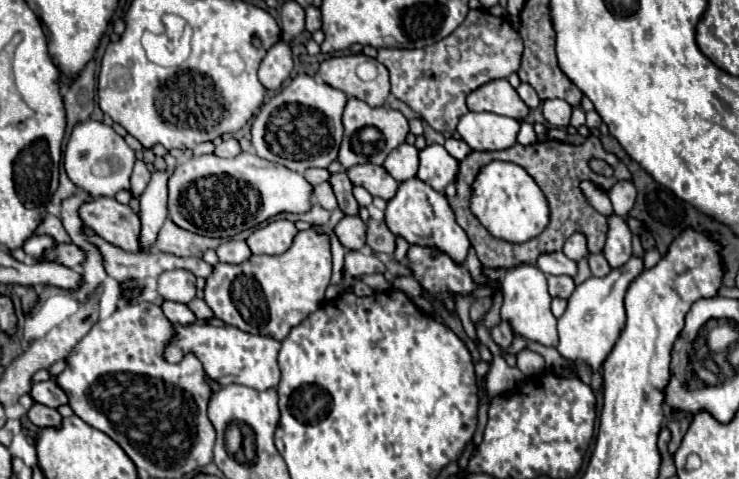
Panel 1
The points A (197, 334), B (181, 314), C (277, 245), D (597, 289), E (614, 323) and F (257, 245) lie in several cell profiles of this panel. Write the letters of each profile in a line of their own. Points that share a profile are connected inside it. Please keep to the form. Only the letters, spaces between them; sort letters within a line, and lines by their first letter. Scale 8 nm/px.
A
B
C F
D E

